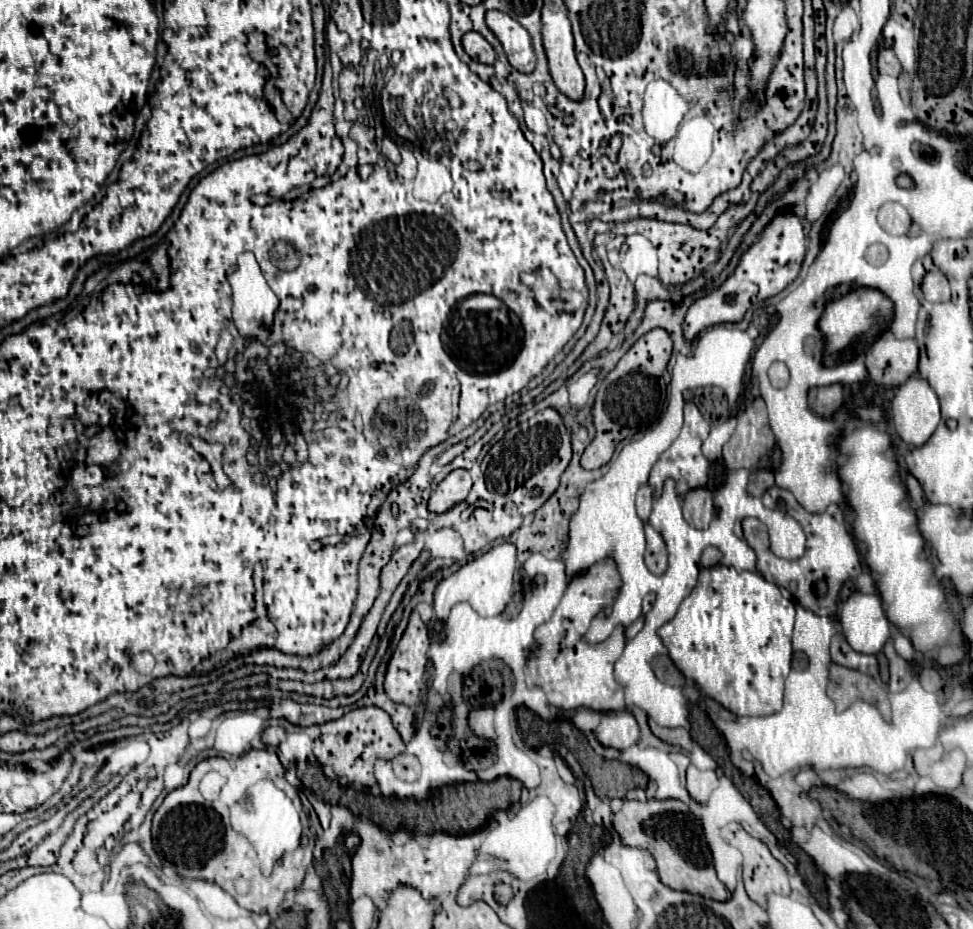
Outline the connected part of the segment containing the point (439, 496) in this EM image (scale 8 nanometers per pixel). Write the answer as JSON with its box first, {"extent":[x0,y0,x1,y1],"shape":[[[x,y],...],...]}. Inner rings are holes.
{"extent":[428,469,472,515],"shape":[[[456,469],[452,471],[432,493],[430,501],[428,501],[428,511],[440,515],[446,513],[448,509],[452,509],[454,505],[462,503],[472,487],[472,479],[470,473],[464,469]]]}

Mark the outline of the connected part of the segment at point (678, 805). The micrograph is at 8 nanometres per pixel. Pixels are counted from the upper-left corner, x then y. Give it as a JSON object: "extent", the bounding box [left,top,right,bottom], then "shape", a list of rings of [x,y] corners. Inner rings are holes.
{"extent":[614,799,730,901],"shape":[[[650,799],[646,803],[626,801],[624,807],[618,813],[614,813],[614,829],[620,833],[624,845],[648,849],[654,855],[658,863],[660,879],[668,887],[674,887],[676,891],[688,891],[712,901],[730,899],[730,891],[718,881],[714,865],[712,863],[704,865],[704,849],[708,847],[702,839],[704,837],[702,827],[698,819],[692,815],[692,811],[688,809],[688,805],[684,805],[682,801],[656,801],[656,799]],[[636,803],[638,803],[638,809],[642,809],[640,815],[636,815],[636,811],[632,813],[632,809],[636,809]],[[636,817],[642,821],[638,823],[640,829],[632,829],[636,827]]]}

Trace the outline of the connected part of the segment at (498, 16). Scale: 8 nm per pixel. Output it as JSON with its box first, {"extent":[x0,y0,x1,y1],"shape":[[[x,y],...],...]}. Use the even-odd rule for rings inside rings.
{"extent":[486,11,536,73],"shape":[[[488,11],[486,25],[502,43],[504,53],[514,69],[518,69],[520,73],[534,71],[536,59],[534,59],[532,41],[528,31],[518,21],[514,21],[510,15],[502,11]]]}

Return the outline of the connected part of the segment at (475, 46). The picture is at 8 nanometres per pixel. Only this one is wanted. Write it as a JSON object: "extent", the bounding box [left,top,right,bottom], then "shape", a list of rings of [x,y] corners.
{"extent":[462,33,496,65],"shape":[[[466,33],[462,37],[462,45],[464,45],[464,51],[474,59],[474,61],[480,61],[480,63],[486,63],[486,65],[494,65],[496,61],[496,53],[492,49],[492,45],[478,33]]]}

